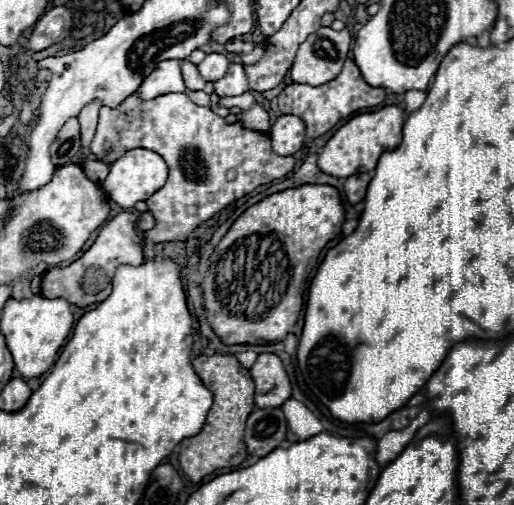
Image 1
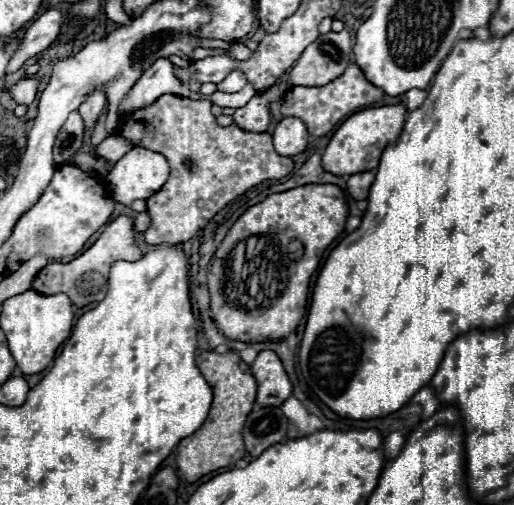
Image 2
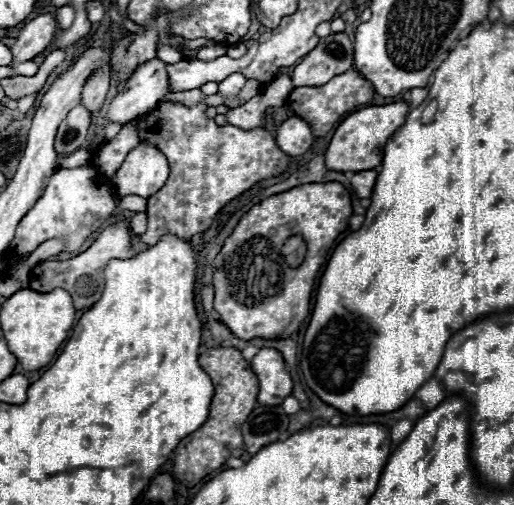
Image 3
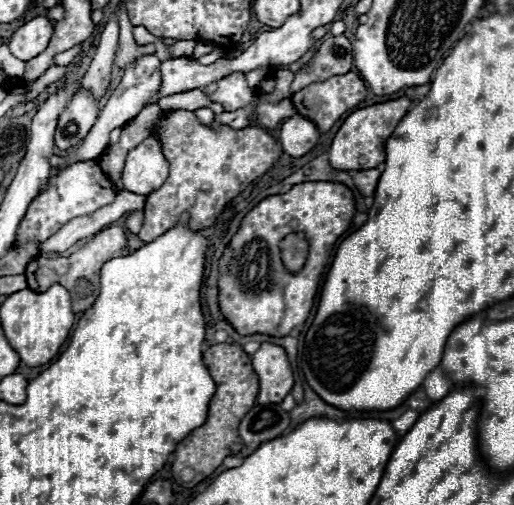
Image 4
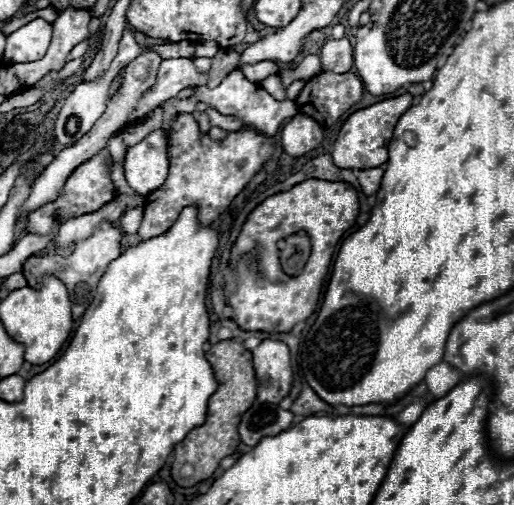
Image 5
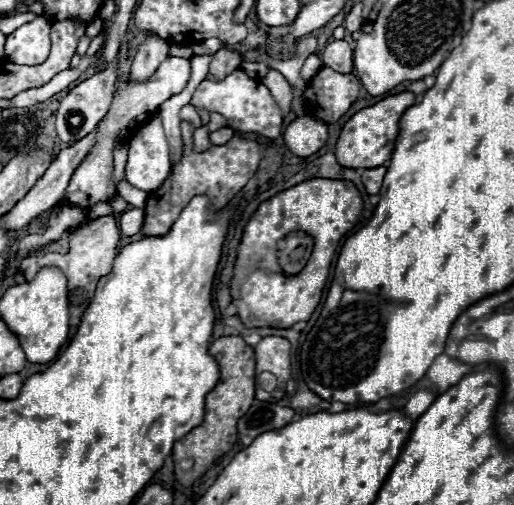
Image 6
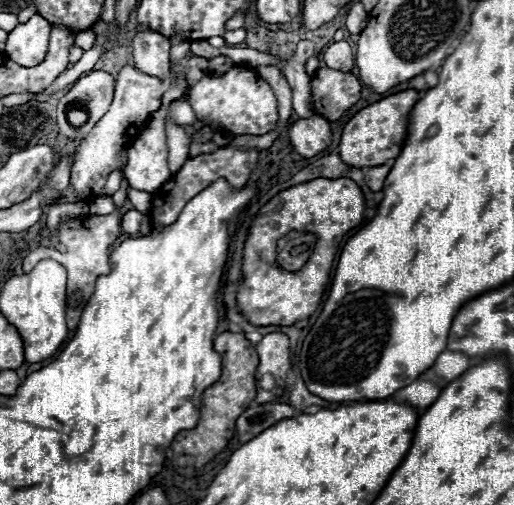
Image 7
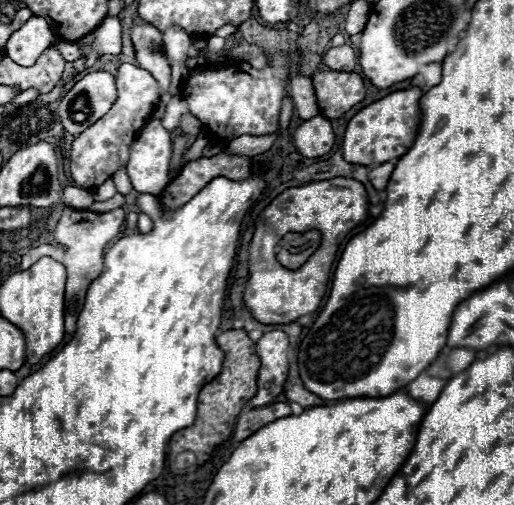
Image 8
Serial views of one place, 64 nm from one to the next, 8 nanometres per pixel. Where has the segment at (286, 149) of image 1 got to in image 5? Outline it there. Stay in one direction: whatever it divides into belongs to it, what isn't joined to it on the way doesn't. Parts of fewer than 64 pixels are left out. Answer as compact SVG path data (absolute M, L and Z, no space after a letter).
M296 114L292 122L282 128L282 146L290 156L302 156L306 152L312 152L322 144L322 140L324 128L304 114Z

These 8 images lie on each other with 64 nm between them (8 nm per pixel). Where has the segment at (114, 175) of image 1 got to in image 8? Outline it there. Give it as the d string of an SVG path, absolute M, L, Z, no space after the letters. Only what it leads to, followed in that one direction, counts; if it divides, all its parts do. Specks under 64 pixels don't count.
M160 120L148 122L130 146L130 160L126 164L134 190L142 194L160 194L168 184L170 158L170 132L162 128Z

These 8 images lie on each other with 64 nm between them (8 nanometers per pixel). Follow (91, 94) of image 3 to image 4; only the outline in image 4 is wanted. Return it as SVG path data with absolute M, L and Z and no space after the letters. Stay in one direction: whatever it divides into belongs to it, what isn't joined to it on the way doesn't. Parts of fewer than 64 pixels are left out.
M116 14L110 16L104 32L100 34L100 44L98 50L88 66L88 72L82 78L82 88L94 92L94 96L102 98L108 84L110 84L110 68L112 68L112 60L118 48L118 20Z

